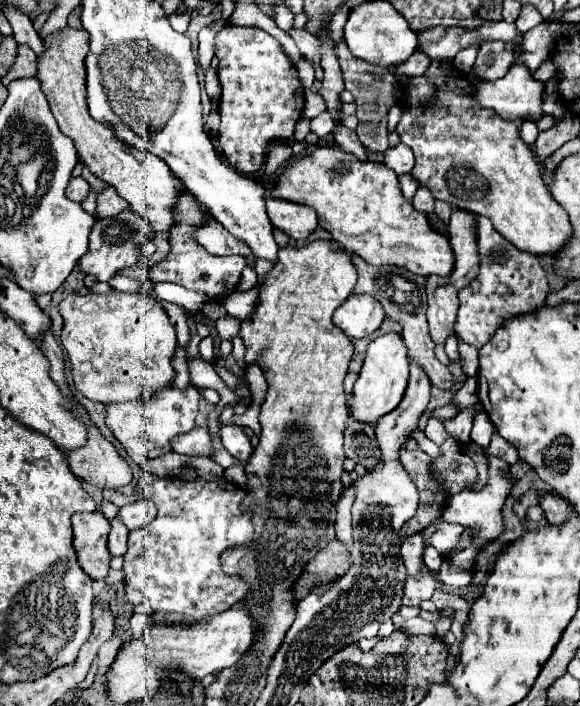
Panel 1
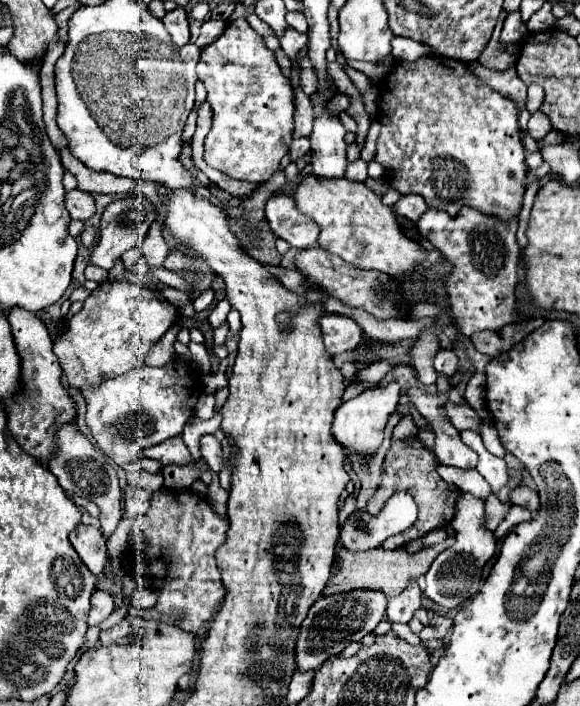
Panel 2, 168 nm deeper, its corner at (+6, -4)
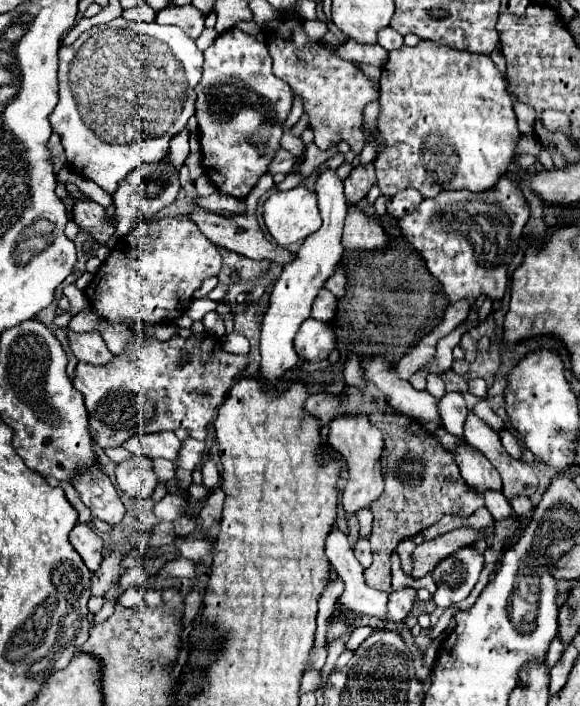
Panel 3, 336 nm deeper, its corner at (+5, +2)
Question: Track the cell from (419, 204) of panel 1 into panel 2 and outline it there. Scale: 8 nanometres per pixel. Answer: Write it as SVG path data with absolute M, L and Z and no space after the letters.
M404 195L404 197L394 205L394 209L396 209L398 215L408 217L410 221L418 221L428 207L426 207L426 203L424 203L424 197L420 197L420 195Z

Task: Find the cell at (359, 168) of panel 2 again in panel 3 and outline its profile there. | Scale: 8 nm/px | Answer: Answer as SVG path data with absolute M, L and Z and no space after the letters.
M373 163L367 165L359 165L351 171L351 175L345 179L345 201L347 205L357 205L367 191L375 185L377 175L375 175L375 167Z

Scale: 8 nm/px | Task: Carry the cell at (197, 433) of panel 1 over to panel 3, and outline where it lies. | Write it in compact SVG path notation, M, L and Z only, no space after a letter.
M165 431L165 433L153 433L153 435L135 435L133 441L139 443L139 453L155 459L155 457L163 457L169 461L177 459L181 441L175 437L173 431Z

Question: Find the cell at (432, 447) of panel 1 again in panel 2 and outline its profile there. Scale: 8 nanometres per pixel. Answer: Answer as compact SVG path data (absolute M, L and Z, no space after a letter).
M438 463L438 475L448 481L448 483L454 483L458 489L462 491L468 491L476 497L488 497L490 495L490 489L488 489L488 483L484 481L484 477L480 477L480 473L476 469L456 469L456 467L448 467L448 465L442 465Z

